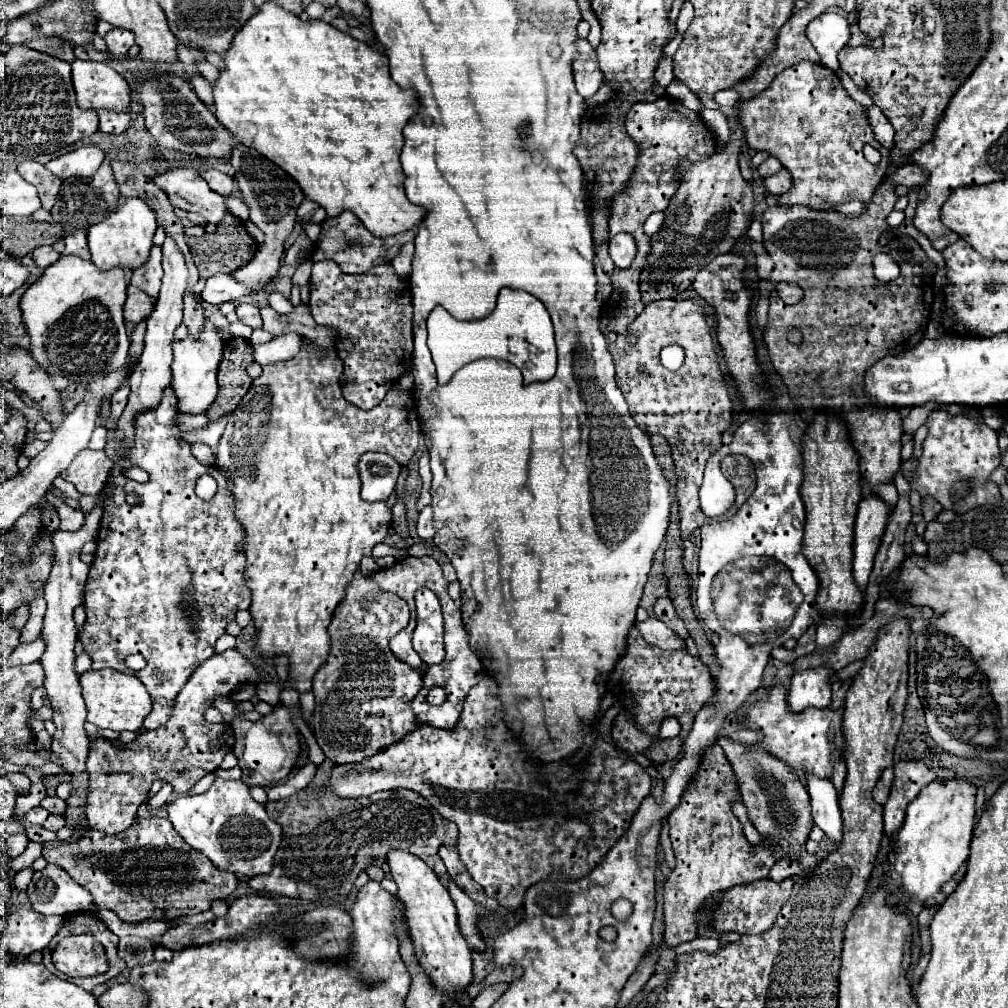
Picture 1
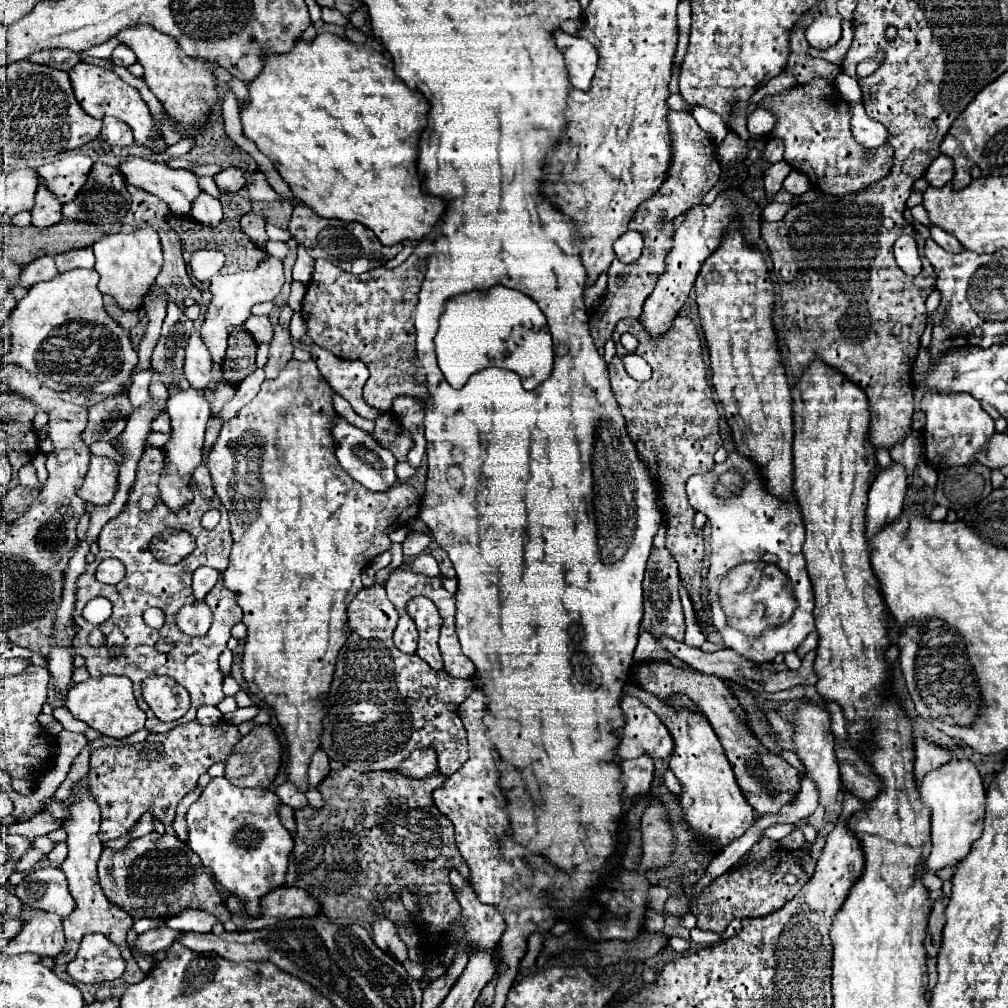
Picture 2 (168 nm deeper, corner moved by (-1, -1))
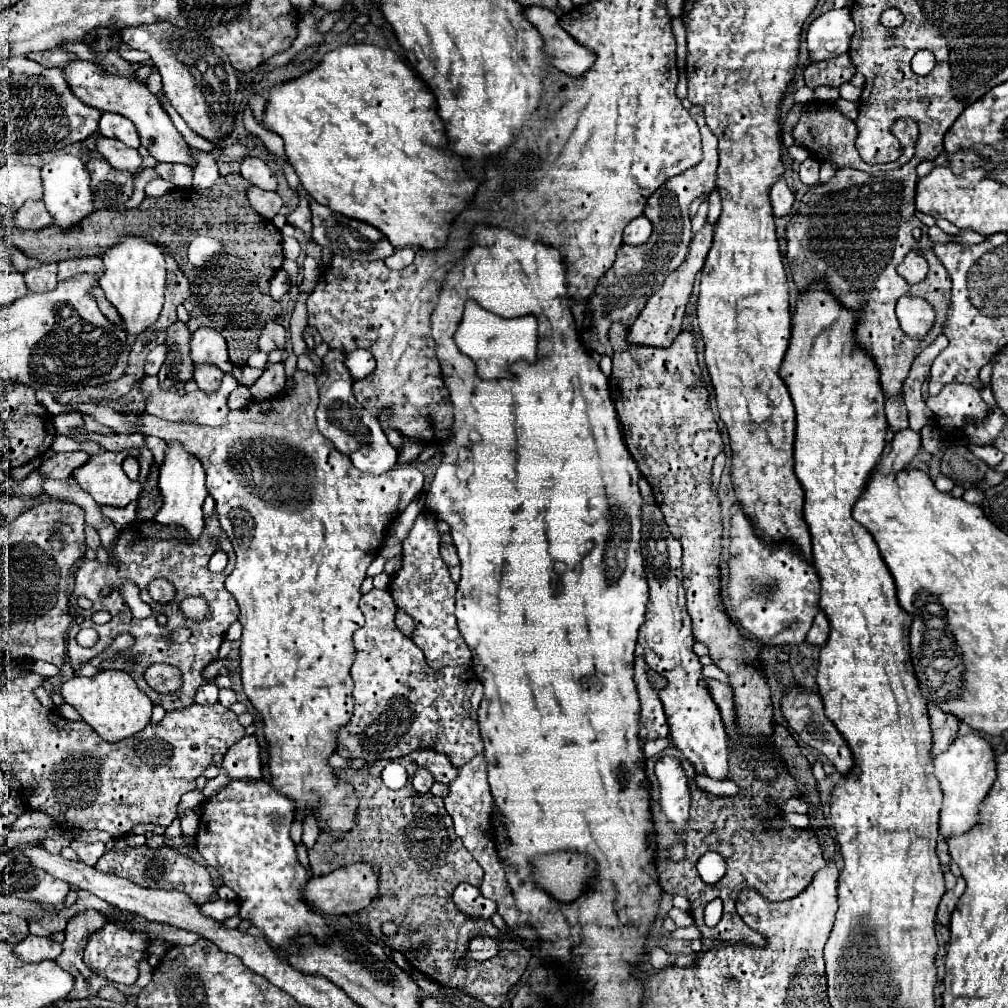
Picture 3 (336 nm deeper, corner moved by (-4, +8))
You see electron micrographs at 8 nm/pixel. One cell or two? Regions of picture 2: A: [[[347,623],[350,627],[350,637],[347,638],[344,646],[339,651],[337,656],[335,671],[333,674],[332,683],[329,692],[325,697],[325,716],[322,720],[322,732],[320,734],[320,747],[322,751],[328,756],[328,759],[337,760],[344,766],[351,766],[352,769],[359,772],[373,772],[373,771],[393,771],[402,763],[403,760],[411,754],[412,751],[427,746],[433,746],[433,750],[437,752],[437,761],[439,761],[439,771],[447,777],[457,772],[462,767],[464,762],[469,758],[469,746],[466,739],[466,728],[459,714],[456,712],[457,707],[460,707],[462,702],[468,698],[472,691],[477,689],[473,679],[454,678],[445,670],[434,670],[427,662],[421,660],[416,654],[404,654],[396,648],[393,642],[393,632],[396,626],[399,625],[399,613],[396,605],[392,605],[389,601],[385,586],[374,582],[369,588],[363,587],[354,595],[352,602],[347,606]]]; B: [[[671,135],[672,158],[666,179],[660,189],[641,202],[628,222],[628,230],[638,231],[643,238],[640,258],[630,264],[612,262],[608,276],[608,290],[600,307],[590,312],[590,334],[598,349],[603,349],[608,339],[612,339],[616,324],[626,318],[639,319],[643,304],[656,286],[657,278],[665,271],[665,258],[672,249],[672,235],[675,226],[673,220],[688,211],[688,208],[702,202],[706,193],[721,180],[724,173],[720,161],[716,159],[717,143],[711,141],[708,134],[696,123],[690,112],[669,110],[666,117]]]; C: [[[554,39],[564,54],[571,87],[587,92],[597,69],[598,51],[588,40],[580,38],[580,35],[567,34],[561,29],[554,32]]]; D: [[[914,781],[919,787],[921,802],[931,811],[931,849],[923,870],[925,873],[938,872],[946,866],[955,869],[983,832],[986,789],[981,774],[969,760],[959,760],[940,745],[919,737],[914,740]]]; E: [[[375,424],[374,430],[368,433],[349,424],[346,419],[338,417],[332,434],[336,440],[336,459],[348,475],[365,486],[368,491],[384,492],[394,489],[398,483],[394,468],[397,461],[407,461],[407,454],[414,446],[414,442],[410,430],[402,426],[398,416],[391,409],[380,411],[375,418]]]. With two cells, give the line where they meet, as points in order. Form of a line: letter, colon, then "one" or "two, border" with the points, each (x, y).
A: one
B: one
C: one
D: two, border (954, 759), (940, 765), (936, 769), (932, 769), (921, 780), (919, 786)
E: two, border (368, 435), (388, 449), (397, 460)

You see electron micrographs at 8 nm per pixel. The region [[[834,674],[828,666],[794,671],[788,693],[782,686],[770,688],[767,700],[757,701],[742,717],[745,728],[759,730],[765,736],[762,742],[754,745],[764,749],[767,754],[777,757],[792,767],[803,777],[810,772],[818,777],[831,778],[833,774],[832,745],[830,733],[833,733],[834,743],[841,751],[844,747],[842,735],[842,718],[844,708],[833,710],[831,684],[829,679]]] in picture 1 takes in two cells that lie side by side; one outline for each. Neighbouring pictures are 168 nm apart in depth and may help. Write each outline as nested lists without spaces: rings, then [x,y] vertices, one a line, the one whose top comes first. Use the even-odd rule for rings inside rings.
[[[819,666],[818,668],[809,668],[800,671],[794,671],[790,681],[786,703],[793,713],[801,713],[809,708],[827,709],[832,706],[831,684],[829,679],[834,674],[828,669],[828,666]]]
[[[782,686],[770,688],[767,691],[767,700],[757,701],[745,711],[747,717],[742,717],[745,728],[759,730],[765,736],[764,740],[756,743],[754,747],[764,749],[767,754],[787,763],[801,777],[810,772],[818,777],[831,778],[833,762],[829,734],[833,733],[834,743],[841,751],[844,747],[842,735],[844,708],[839,710],[809,708],[801,713],[793,713],[787,706],[787,695],[786,689]]]

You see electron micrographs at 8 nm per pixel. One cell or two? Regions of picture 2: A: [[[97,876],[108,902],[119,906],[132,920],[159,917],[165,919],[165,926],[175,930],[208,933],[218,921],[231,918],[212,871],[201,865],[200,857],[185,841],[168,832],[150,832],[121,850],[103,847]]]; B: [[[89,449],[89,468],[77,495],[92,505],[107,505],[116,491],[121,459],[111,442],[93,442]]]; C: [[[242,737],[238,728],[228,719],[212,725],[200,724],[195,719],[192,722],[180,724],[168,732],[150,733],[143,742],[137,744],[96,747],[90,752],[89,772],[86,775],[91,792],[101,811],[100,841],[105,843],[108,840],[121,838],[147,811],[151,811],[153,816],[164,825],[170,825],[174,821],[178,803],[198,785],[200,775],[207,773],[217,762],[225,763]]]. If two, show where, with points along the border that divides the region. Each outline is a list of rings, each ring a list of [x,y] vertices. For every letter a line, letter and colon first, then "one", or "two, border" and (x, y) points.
A: two, border (165, 919), (179, 911), (195, 908), (211, 913), (218, 920)
B: two, border (91, 455), (112, 457), (118, 463)
C: one

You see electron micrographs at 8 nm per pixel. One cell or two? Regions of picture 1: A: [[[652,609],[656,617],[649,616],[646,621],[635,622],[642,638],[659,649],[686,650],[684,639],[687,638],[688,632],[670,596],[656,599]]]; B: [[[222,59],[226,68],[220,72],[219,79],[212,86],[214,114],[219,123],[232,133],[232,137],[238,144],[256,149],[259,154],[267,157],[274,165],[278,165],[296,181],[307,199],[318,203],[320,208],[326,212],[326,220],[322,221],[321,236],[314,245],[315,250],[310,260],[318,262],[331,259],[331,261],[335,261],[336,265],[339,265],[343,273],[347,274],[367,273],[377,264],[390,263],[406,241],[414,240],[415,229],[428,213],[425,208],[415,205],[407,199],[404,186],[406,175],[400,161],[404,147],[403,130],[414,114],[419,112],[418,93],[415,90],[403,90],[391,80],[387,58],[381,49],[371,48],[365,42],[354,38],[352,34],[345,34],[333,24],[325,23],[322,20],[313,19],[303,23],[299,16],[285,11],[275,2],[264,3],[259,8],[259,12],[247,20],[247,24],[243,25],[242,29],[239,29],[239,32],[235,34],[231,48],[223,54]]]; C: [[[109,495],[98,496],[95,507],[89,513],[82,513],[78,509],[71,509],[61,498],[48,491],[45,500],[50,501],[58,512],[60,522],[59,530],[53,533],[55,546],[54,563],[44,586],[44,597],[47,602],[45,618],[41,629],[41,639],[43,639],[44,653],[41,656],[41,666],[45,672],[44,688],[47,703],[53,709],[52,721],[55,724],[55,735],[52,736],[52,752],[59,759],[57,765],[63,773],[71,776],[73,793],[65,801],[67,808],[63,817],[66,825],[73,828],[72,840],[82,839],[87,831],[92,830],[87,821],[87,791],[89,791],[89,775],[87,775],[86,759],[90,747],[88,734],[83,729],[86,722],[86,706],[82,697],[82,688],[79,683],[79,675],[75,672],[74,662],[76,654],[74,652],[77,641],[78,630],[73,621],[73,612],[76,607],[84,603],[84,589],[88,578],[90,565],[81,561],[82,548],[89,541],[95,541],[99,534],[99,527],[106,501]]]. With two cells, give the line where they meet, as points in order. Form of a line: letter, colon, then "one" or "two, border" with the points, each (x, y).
A: two, border (655, 617), (670, 628), (684, 638)
B: two, border (326, 218), (350, 210), (375, 237), (414, 230)
C: two, border (86, 514), (82, 525), (77, 530), (59, 530)

